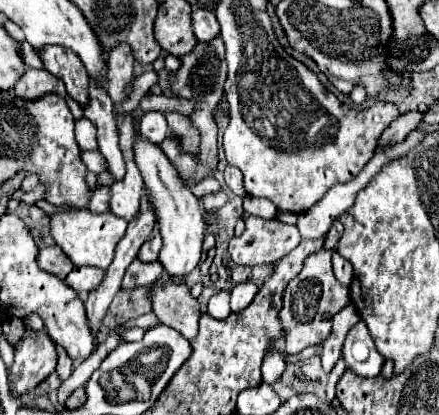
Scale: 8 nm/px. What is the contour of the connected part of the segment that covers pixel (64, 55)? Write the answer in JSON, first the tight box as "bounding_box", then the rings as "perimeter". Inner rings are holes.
{"bounding_box":[39,46,89,106],"perimeter":[[[45,46],[39,50],[39,56],[43,58],[43,68],[61,78],[67,86],[67,92],[81,106],[85,106],[89,100],[89,74],[83,70],[83,62],[79,62],[71,50],[63,50],[61,46]]]}

